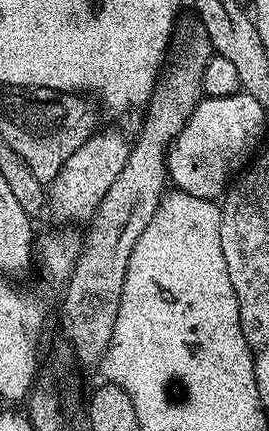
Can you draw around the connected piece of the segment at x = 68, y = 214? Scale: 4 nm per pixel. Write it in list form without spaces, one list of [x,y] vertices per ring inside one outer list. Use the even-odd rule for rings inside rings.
[[[112,126],[97,129],[74,156],[58,168],[58,176],[54,176],[50,184],[50,210],[52,206],[53,212],[64,222],[87,223],[100,206],[102,196],[110,192],[110,184],[118,180],[118,172],[122,172],[131,151],[132,142],[122,131]]]

